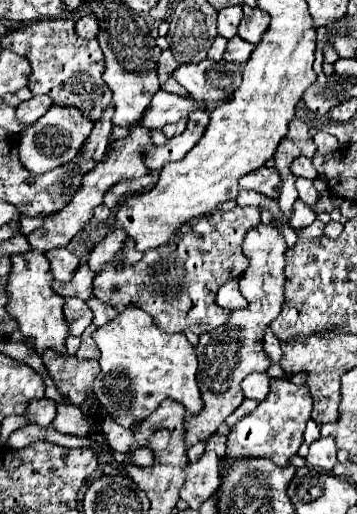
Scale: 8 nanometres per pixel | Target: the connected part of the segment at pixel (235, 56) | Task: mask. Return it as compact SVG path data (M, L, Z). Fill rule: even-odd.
M236 35L228 41L228 49L224 53L224 59L232 61L232 63L246 63L248 55L252 55L254 49L256 49L256 45L250 45L250 43L246 43L244 39L240 39Z

